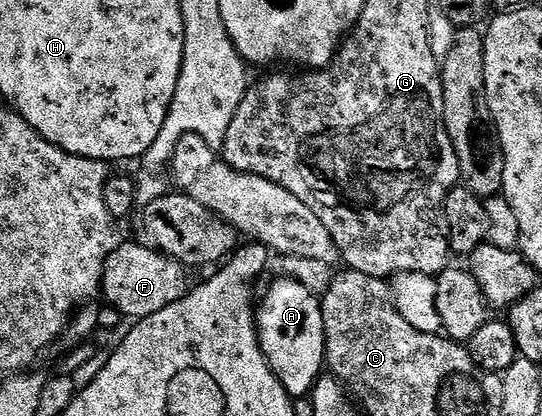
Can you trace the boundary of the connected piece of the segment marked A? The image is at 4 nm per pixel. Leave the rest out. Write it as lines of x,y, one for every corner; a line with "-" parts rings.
289,278
278,280
257,301
256,323
264,358
284,390
291,398
309,397
326,363
326,335
319,297
300,282

